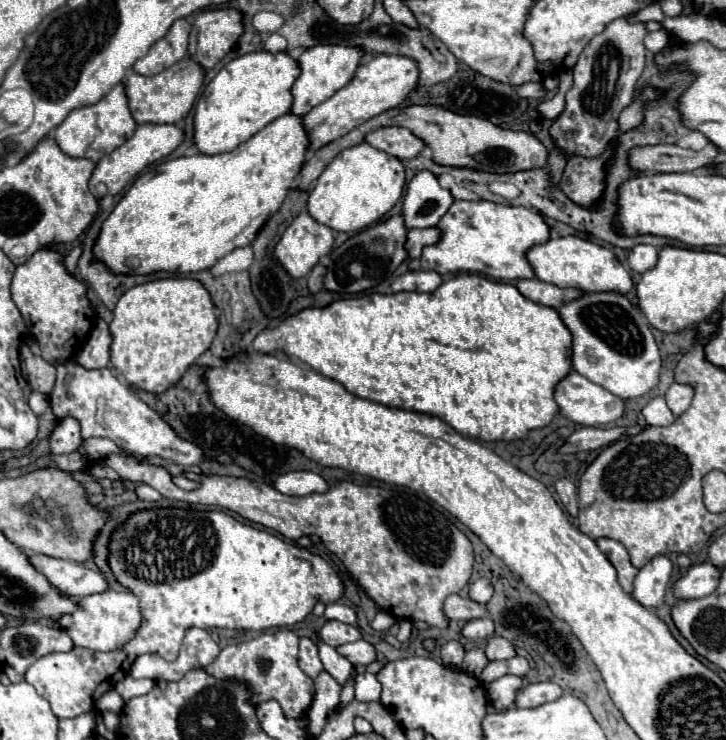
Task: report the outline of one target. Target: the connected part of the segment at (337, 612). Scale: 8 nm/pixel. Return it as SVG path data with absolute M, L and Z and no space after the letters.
M339 602L329 604L329 606L325 608L325 618L327 618L327 620L339 620L339 622L357 626L357 612L355 612L355 608L351 608L351 606L347 606L347 604L339 604Z

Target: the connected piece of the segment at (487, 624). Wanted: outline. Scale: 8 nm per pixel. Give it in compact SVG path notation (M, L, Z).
M477 618L477 620L469 620L463 630L461 636L469 638L469 640L477 640L477 638L487 638L493 634L493 622L489 618Z

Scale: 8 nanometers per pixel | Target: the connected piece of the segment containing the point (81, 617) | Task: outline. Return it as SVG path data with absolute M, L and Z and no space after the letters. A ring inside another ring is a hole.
M101 592L91 594L79 600L79 610L75 614L63 616L59 620L61 628L71 636L75 646L83 646L95 652L113 652L117 648L123 648L133 636L137 634L137 628L141 628L141 606L137 604L137 596L131 592Z

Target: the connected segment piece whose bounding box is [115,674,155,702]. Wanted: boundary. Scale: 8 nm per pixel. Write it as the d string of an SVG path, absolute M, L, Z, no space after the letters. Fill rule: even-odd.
M127 674L123 680L119 680L119 682L115 684L115 690L117 690L117 692L121 694L121 698L127 702L127 700L131 700L131 698L135 698L135 696L141 696L141 694L149 692L153 686L155 686L155 682L149 680L149 678L145 678L145 680L133 680L133 678Z

